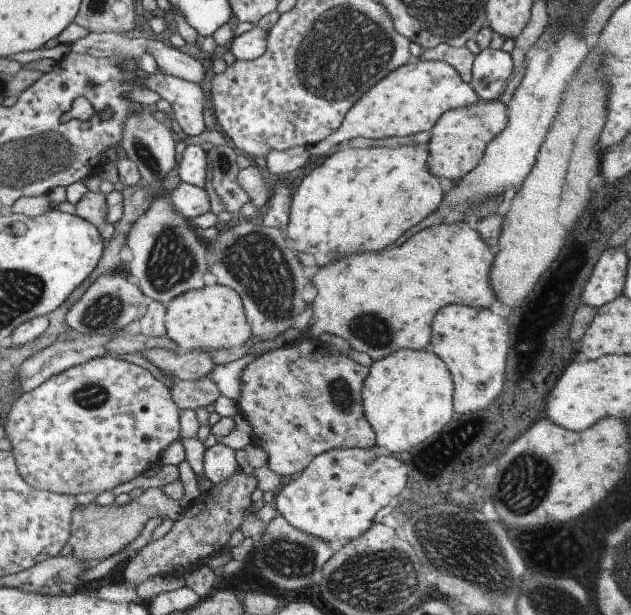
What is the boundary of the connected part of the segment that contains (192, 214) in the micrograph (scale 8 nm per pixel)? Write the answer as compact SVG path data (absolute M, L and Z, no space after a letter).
M181 182L181 186L175 188L171 200L173 200L175 210L187 220L193 220L197 216L211 212L209 194L205 188L199 188L199 186L191 186L191 184Z

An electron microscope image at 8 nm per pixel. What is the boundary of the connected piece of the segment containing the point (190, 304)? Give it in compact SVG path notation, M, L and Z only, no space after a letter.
M215 284L201 290L189 290L175 298L167 306L165 314L165 328L167 338L173 340L183 352L189 350L229 350L235 346L243 346L251 334L253 328L249 324L249 314L245 310L245 300L227 286Z

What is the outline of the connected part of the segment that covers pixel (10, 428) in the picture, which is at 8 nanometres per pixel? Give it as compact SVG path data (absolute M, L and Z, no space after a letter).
M103 356L69 368L47 380L43 386L27 392L11 408L5 430L25 482L37 490L75 496L83 492L93 492L97 496L107 490L113 492L119 484L151 470L171 444L181 442L183 438L181 410L173 400L173 390L155 378L147 368L119 360L117 356Z

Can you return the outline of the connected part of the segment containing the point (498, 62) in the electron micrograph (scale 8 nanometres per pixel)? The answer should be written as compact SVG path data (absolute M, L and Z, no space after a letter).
M481 50L473 58L473 72L469 86L477 92L481 102L495 102L513 74L513 64L503 50Z

